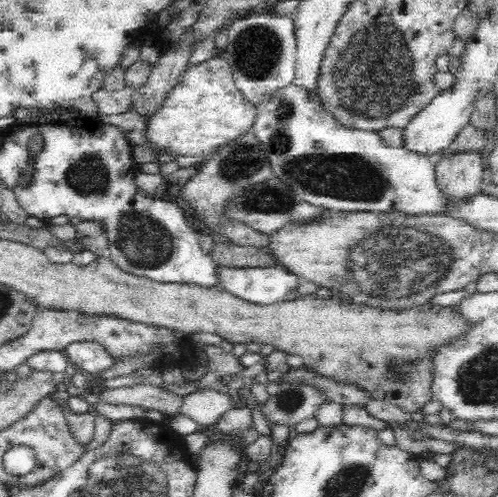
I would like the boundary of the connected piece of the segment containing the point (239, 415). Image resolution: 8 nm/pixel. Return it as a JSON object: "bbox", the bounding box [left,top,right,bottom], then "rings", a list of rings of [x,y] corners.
{"bbox":[213,408,259,447],"rings":[[[232,408],[225,412],[213,431],[238,434],[244,447],[258,438],[259,432],[254,427],[252,411],[246,408]]]}

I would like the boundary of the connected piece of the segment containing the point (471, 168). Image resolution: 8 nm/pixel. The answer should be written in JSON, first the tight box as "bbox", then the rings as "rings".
{"bbox":[434,152,482,197],"rings":[[[456,152],[437,156],[434,160],[436,183],[446,195],[471,197],[480,191],[482,154],[479,152]]]}

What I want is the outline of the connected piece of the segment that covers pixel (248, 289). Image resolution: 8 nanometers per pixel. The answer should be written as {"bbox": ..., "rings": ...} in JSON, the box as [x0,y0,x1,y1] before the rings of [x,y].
{"bbox":[217,267,302,306],"rings":[[[217,267],[224,290],[252,304],[266,306],[282,300],[302,280],[284,267]]]}

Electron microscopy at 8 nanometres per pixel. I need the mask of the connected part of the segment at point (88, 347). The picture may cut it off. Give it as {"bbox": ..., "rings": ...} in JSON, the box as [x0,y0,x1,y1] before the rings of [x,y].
{"bbox":[65,341,116,374],"rings":[[[96,341],[73,342],[65,351],[76,368],[90,374],[107,372],[116,364],[116,358]]]}

